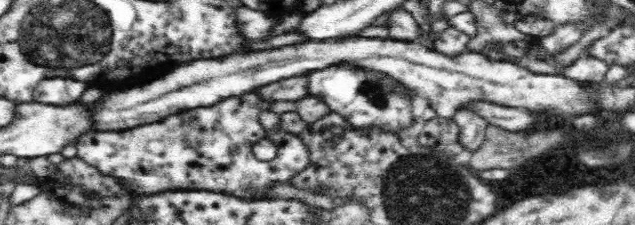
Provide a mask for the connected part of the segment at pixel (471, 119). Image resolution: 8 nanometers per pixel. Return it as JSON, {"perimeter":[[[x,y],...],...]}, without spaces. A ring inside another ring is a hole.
{"perimeter":[[[466,108],[459,109],[453,116],[459,126],[459,142],[464,149],[474,152],[485,140],[486,128],[489,122],[479,114]]]}

